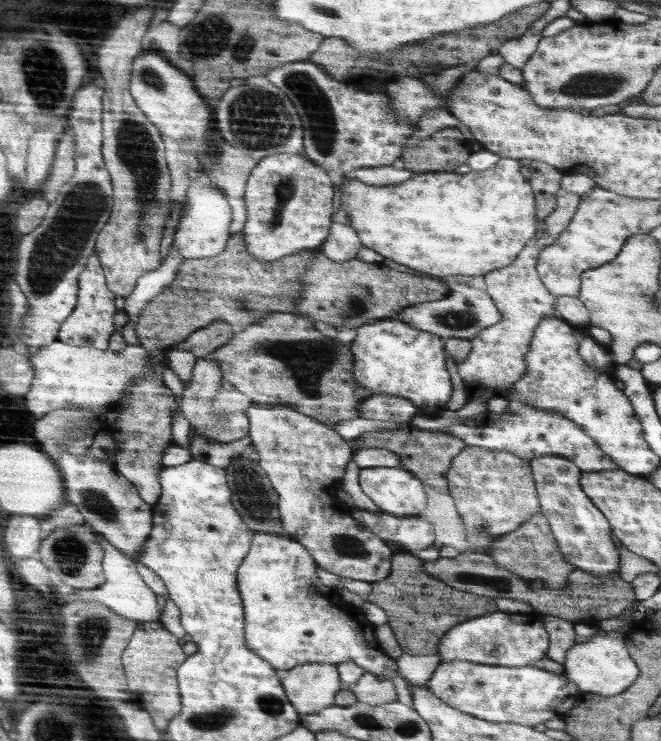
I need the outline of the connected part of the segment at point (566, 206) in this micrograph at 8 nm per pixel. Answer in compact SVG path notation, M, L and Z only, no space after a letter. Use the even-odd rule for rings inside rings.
M561 189L557 194L554 212L538 226L538 232L528 240L516 260L510 266L484 276L487 286L486 294L492 298L502 319L498 324L480 331L469 339L471 352L464 361L457 363L458 374L466 386L468 401L482 398L488 402L497 397L508 400L507 392L512 389L512 385L521 380L520 376L524 376L526 372L524 354L530 348L532 336L536 333L540 319L550 315L554 308L554 298L550 296L550 291L544 286L536 272L538 255L566 230L580 202L582 202L580 195Z

